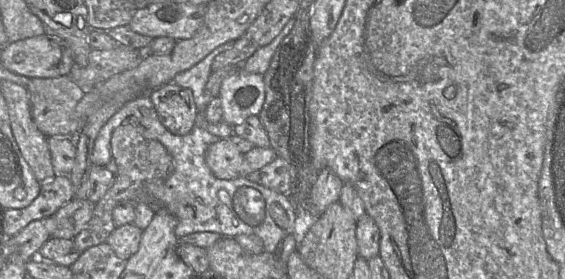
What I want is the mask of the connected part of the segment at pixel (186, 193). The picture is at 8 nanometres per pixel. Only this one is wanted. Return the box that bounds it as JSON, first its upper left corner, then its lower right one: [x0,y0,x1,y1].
[92,94,296,253]

